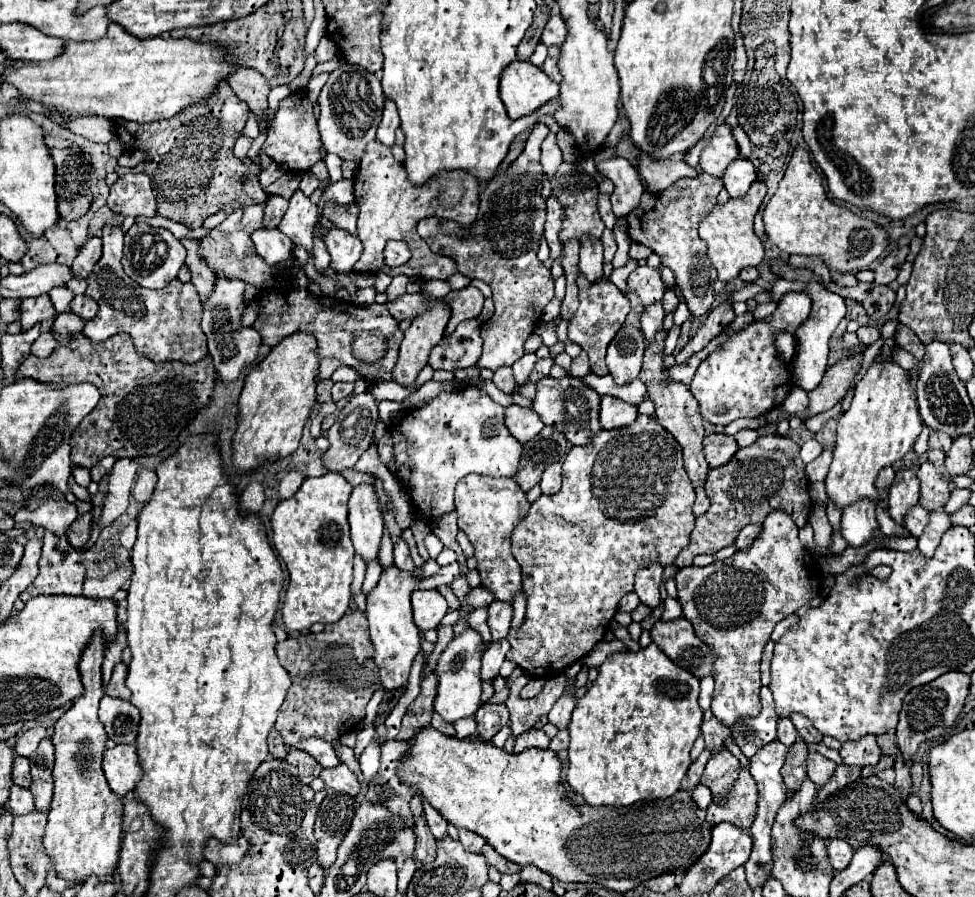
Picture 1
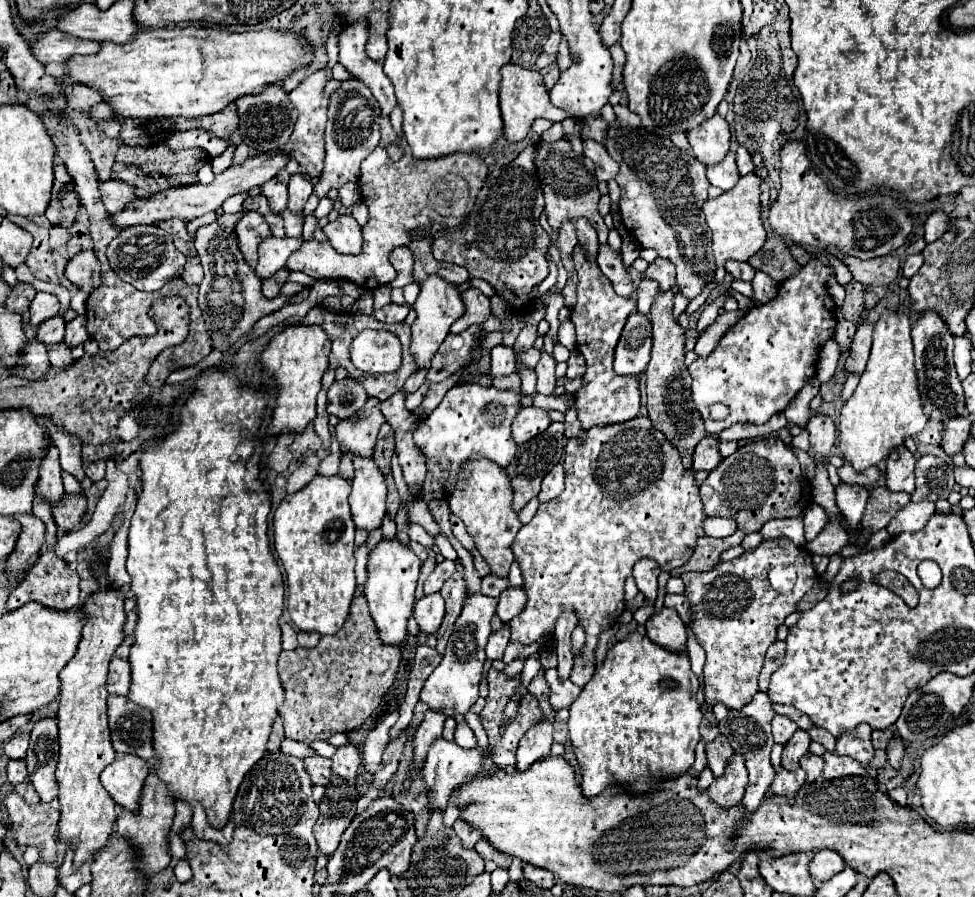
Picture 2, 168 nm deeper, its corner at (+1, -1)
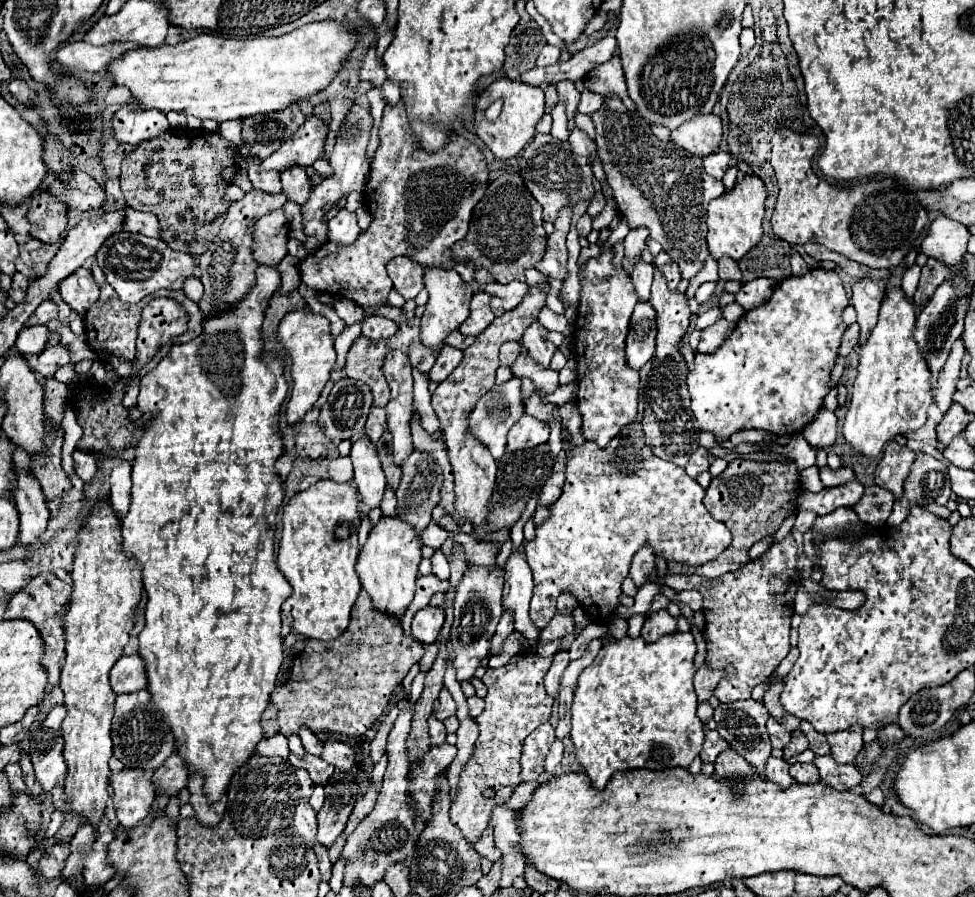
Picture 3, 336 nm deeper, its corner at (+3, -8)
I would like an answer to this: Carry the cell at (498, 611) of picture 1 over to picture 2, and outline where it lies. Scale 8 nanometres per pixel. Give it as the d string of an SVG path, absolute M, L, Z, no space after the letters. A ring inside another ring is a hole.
M512 586L500 594L500 604L498 604L498 616L502 622L510 622L514 616L518 616L528 602L524 586Z

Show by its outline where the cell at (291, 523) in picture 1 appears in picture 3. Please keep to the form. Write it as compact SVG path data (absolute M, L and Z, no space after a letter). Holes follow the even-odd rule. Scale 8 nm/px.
M324 479L296 493L288 505L284 505L278 569L292 585L292 595L284 601L282 613L296 633L332 641L348 627L350 609L360 591L360 579L354 571L358 557L358 527L356 491L350 483Z

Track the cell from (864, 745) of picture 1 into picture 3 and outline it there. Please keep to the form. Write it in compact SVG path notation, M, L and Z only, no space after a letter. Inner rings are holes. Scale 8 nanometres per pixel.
M854 725L848 727L846 731L836 731L826 735L830 747L832 747L832 757L838 763L854 763L856 755L862 751L862 727Z

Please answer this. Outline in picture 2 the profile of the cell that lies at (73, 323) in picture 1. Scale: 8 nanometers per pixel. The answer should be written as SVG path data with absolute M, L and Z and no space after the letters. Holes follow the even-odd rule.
M54 316L52 320L46 320L44 324L40 324L40 328L36 328L36 340L52 346L62 342L64 338L64 320L60 316Z

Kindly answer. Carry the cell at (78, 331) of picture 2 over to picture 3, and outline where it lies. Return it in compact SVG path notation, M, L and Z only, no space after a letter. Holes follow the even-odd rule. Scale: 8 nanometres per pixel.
M62 343L58 345L52 345L52 347L46 347L42 351L42 355L38 355L38 365L36 365L36 371L42 375L42 377L52 377L56 373L58 367L70 363L70 349Z

